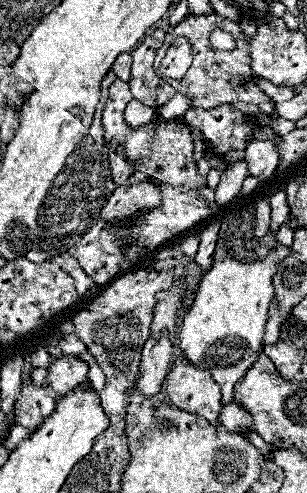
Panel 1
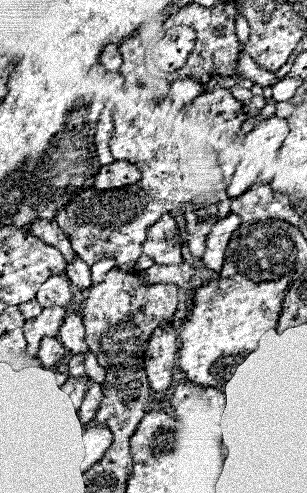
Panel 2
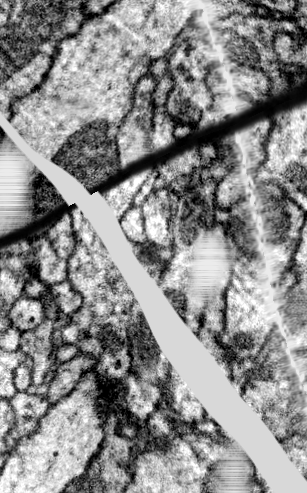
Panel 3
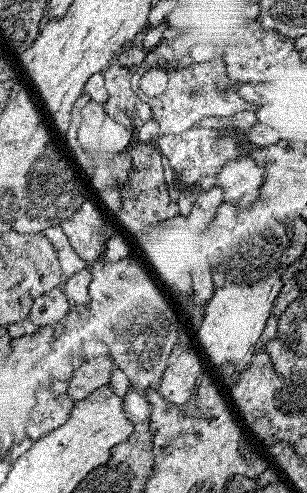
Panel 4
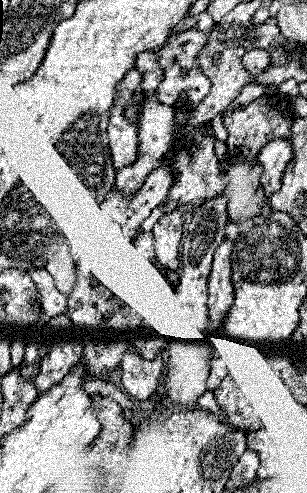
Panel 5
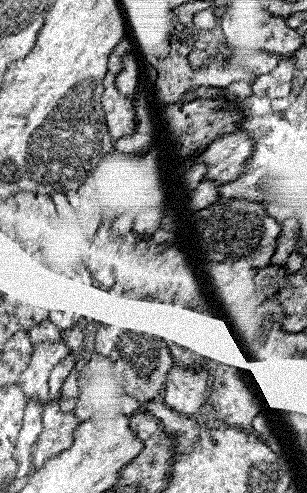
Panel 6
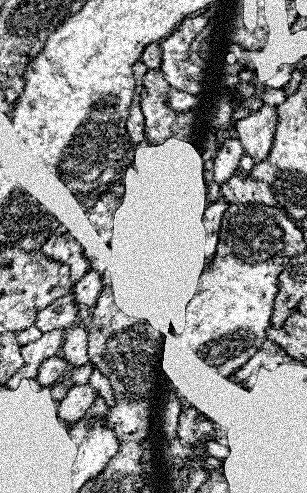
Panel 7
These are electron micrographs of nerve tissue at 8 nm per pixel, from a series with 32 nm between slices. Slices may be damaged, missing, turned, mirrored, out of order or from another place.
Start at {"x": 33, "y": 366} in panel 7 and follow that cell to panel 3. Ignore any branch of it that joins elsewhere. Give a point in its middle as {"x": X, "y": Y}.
{"x": 0, "y": 370}

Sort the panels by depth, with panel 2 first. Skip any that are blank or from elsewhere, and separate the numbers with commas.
2, 7, 1, 4, 6, 5, 3

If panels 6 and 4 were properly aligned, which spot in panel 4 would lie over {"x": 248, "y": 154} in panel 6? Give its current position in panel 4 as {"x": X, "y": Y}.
{"x": 255, "y": 185}

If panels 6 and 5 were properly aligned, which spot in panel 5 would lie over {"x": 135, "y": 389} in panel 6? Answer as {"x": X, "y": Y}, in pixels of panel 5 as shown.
{"x": 94, "y": 365}

